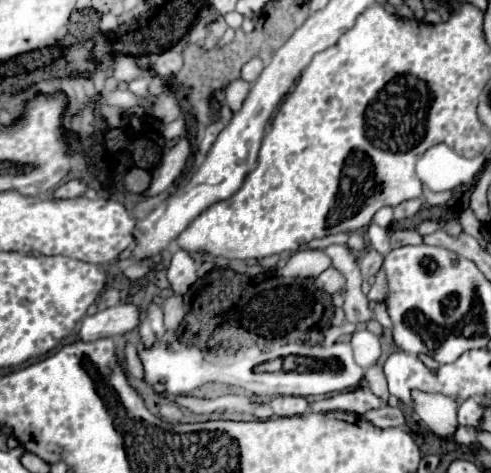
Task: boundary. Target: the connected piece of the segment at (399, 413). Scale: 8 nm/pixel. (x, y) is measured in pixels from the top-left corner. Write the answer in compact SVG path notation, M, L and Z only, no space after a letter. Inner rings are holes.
M383 404L377 410L369 410L367 414L363 414L363 418L369 420L371 424L379 426L379 428L391 428L391 426L405 428L405 414L403 414L403 410L401 408L391 408L387 404Z

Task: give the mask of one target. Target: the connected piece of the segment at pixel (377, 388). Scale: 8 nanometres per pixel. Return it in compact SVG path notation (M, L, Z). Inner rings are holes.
M379 364L371 366L371 368L365 372L365 380L367 380L369 388L373 390L373 394L377 394L383 402L387 402L387 398L389 398L387 382L385 382L385 376L383 376L383 370L381 370Z

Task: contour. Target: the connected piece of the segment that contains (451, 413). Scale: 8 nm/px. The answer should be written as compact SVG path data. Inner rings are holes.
M413 392L413 412L415 416L439 438L453 440L457 422L459 402L445 394L429 394L429 392Z

